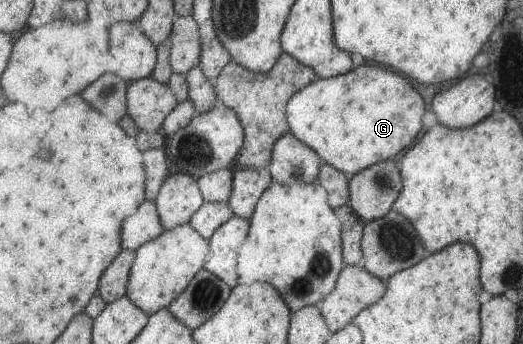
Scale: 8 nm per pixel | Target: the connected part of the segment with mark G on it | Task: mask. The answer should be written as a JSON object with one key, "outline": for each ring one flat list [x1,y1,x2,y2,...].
{"outline":[[361,64,343,75,318,78,294,93,285,117,289,133,297,141,312,149,321,163,331,164,349,177,406,149,421,129,423,105,421,95,395,71]]}

